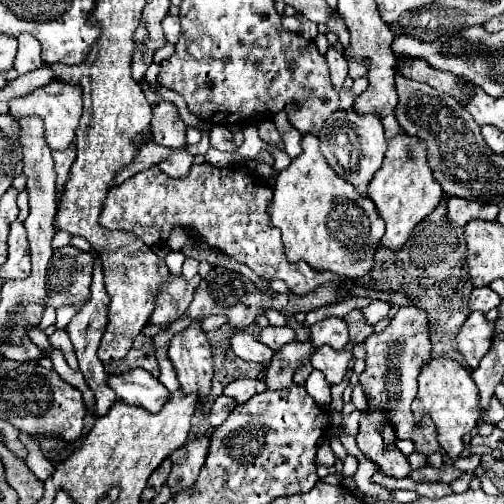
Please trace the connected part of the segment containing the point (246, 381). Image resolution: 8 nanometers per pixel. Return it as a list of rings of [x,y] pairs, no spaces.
[[[237,378],[235,382],[231,382],[231,384],[227,384],[227,386],[225,386],[223,394],[233,396],[239,404],[243,404],[243,402],[247,402],[253,394],[263,392],[263,390],[267,390],[267,386],[265,386],[263,382],[259,382],[259,380],[251,380],[251,378]]]

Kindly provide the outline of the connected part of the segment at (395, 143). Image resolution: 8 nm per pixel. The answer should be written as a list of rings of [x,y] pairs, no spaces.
[[[407,134],[393,136],[389,140],[389,148],[383,158],[383,166],[369,184],[369,198],[375,202],[379,216],[387,224],[381,246],[399,250],[407,242],[413,228],[427,214],[431,214],[435,210],[443,192],[439,188],[439,182],[431,174],[433,172],[431,172],[431,166],[427,164],[427,148],[423,148],[423,140],[419,140],[415,136],[407,136]]]

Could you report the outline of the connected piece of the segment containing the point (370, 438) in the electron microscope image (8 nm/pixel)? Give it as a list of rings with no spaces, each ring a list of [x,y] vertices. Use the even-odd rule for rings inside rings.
[[[379,408],[363,410],[357,434],[359,450],[369,460],[373,460],[383,474],[393,478],[405,478],[411,466],[407,462],[407,456],[395,444],[395,426],[387,420],[387,416],[383,416]]]

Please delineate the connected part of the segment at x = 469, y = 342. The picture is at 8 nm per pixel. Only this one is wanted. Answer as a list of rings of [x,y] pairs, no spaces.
[[[471,312],[471,316],[465,320],[461,332],[457,334],[457,346],[463,354],[465,362],[475,370],[481,362],[481,358],[491,348],[491,336],[495,334],[495,324],[485,318],[481,312]]]

